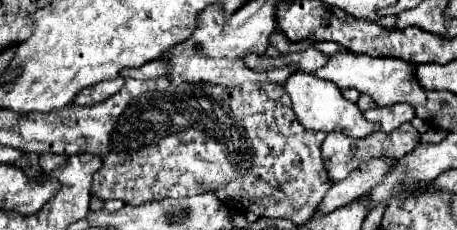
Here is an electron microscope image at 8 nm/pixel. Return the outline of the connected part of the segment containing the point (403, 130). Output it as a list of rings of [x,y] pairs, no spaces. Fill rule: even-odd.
[[[402,124],[400,128],[396,128],[390,134],[374,132],[366,138],[360,138],[360,140],[350,138],[350,136],[342,136],[342,132],[330,132],[330,134],[326,134],[326,140],[322,144],[322,160],[324,160],[330,182],[338,182],[338,180],[344,180],[350,172],[354,172],[354,168],[358,168],[358,164],[362,164],[366,160],[372,160],[372,158],[398,160],[406,152],[414,150],[418,140],[420,140],[420,134],[416,128],[412,128],[412,124]]]

